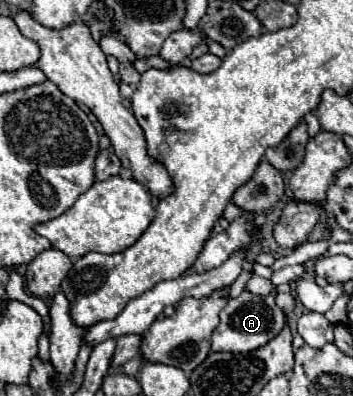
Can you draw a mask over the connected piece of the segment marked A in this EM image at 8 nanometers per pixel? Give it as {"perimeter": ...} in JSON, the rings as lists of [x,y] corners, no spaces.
{"perimeter":[[[243,292],[239,298],[229,300],[229,304],[219,314],[219,326],[213,330],[211,348],[213,352],[251,352],[267,344],[271,338],[275,338],[281,328],[285,326],[285,316],[281,308],[275,304],[273,296],[255,296],[251,292]]]}

